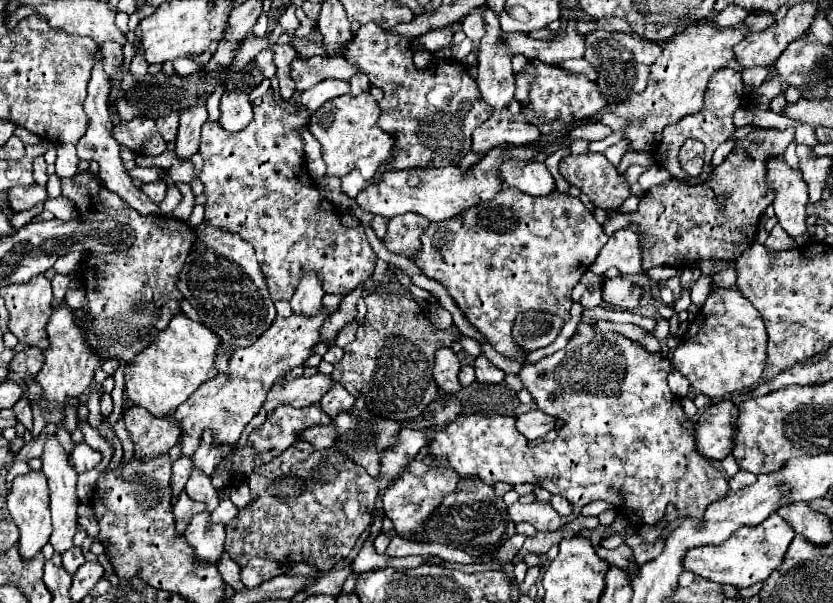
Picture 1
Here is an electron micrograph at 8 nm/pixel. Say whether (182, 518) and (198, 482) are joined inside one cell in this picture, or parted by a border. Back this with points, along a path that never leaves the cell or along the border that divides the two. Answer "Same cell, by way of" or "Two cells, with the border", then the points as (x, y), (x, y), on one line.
Two cells, with the border (184, 493), (187, 493), (187, 496), (189, 496), (191, 500), (203, 502), (203, 504), (205, 504), (206, 506), (206, 509)

